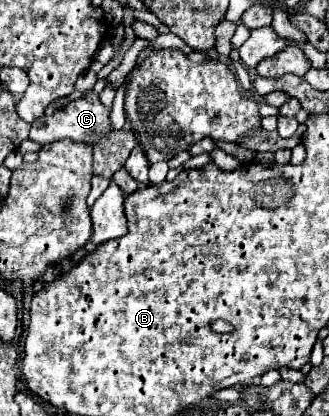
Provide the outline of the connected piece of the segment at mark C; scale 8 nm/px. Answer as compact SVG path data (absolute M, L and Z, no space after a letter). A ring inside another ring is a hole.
M86 90L82 92L80 98L68 102L62 110L58 110L56 114L52 116L42 116L38 120L32 122L32 130L30 130L30 140L36 142L36 144L50 144L54 140L64 140L64 138L70 138L74 142L88 142L88 144L95 144L106 136L108 132L112 132L112 124L110 124L110 108L106 108L102 102L100 102L100 96L98 92L94 90Z

